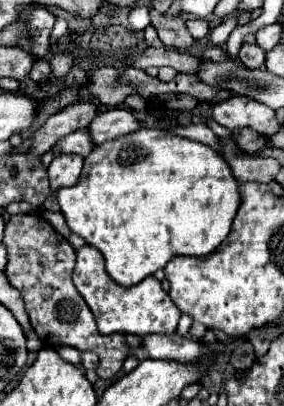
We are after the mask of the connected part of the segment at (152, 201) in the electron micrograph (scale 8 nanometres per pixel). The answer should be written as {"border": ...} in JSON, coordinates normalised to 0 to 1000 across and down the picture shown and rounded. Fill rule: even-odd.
{"border":[[[518,313],[342,357],[327,377],[299,387],[278,451],[201,470],[201,490],[243,564],[363,623],[377,672],[433,707],[496,697],[511,682],[574,663],[609,633],[715,633],[757,618],[806,579],[849,500],[835,441],[806,401],[757,367],[574,318]],[[447,367],[454,377],[468,367],[468,401],[461,387],[440,387]]]}

